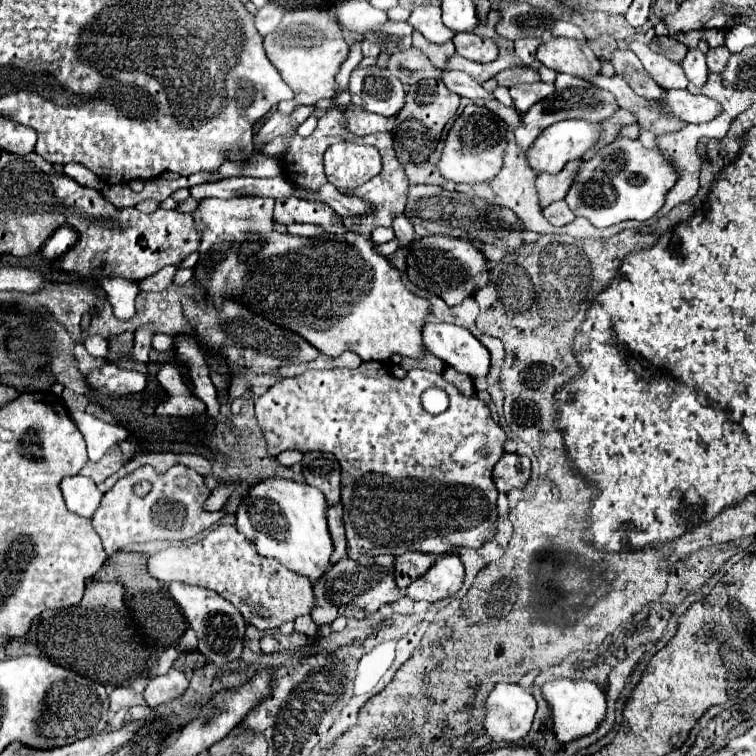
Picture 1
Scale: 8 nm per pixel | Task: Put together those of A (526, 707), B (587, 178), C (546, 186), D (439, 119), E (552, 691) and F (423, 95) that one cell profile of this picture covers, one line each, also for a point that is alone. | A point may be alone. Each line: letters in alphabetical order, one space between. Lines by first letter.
A
B
C
D F
E

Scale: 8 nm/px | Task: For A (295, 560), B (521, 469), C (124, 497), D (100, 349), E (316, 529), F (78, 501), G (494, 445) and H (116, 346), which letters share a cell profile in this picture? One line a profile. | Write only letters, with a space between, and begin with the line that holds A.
A E
B
C
D
F
G
H

